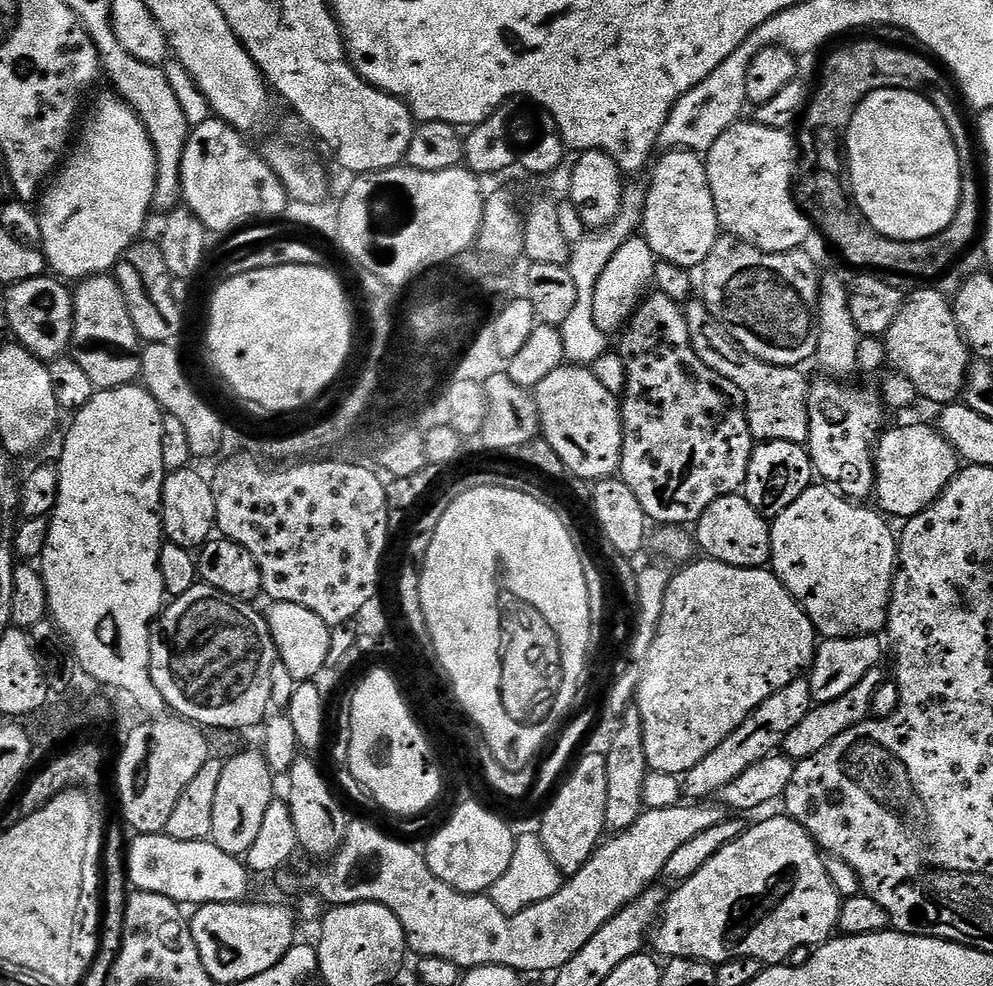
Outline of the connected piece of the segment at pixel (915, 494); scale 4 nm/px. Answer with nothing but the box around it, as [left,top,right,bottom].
[874,424,962,522]

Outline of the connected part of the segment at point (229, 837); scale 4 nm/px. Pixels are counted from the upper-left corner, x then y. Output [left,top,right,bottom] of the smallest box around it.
[210,751,274,858]

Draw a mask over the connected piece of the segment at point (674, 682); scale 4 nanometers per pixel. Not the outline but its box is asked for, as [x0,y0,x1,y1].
[634,558,818,777]

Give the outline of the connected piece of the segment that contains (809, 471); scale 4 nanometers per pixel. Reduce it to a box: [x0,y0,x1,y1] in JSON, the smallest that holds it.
[742,440,814,518]

